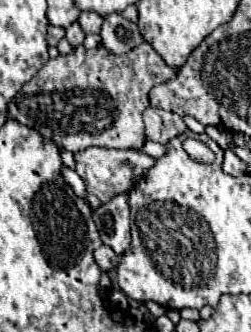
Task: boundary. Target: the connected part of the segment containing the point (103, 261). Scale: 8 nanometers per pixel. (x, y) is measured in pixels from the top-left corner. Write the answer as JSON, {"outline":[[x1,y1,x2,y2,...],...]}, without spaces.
{"outline":[[101,245,99,249,95,249,95,261,97,261,97,265,101,267,101,271,109,271,109,269,117,267,121,259,113,253,113,249,111,249,111,247]]}

